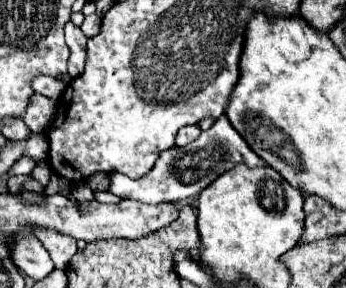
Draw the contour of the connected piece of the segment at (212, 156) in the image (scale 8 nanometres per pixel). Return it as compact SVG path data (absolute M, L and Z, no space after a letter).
M223 114L217 118L217 122L207 132L201 132L201 136L195 142L191 142L189 146L185 146L185 148L173 146L171 150L165 150L159 156L153 170L149 174L145 174L143 178L131 180L123 174L111 174L111 192L119 198L129 198L129 200L147 202L147 204L179 202L183 198L197 196L203 188L207 188L221 174L233 170L237 164L247 164L249 168L267 166L267 162L263 158L259 158L247 146L247 142L243 142L239 132L233 130L233 126L227 122L227 116Z

